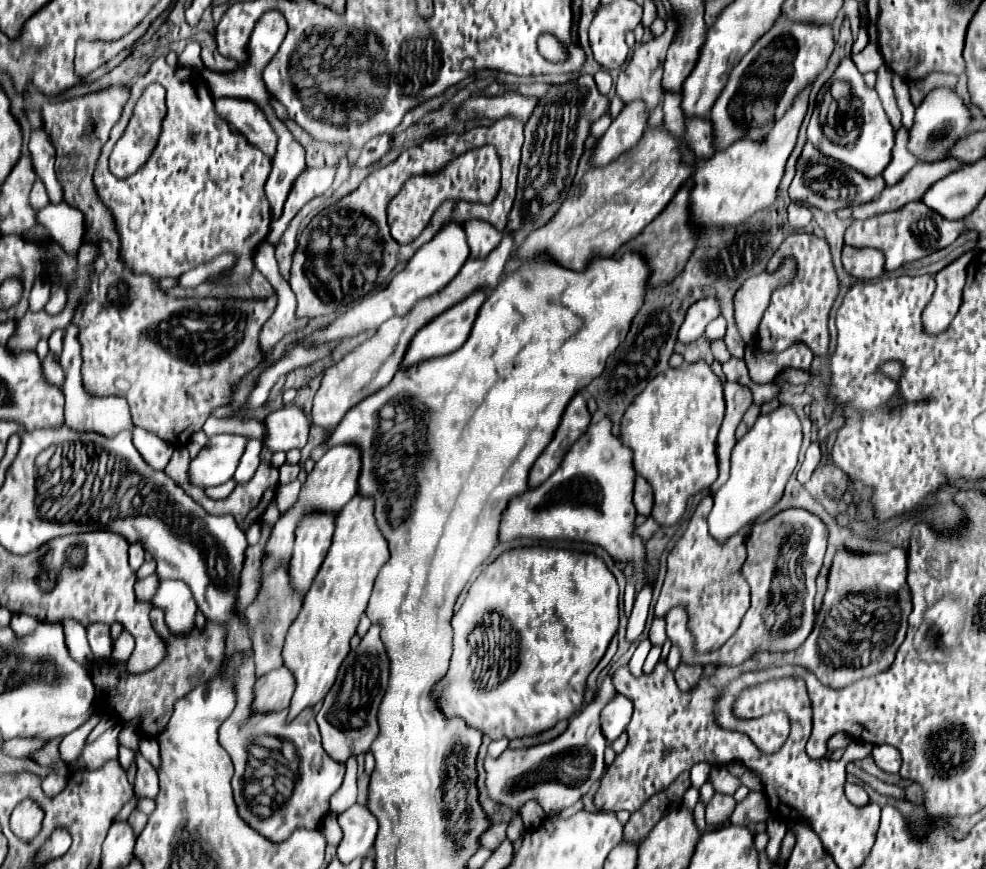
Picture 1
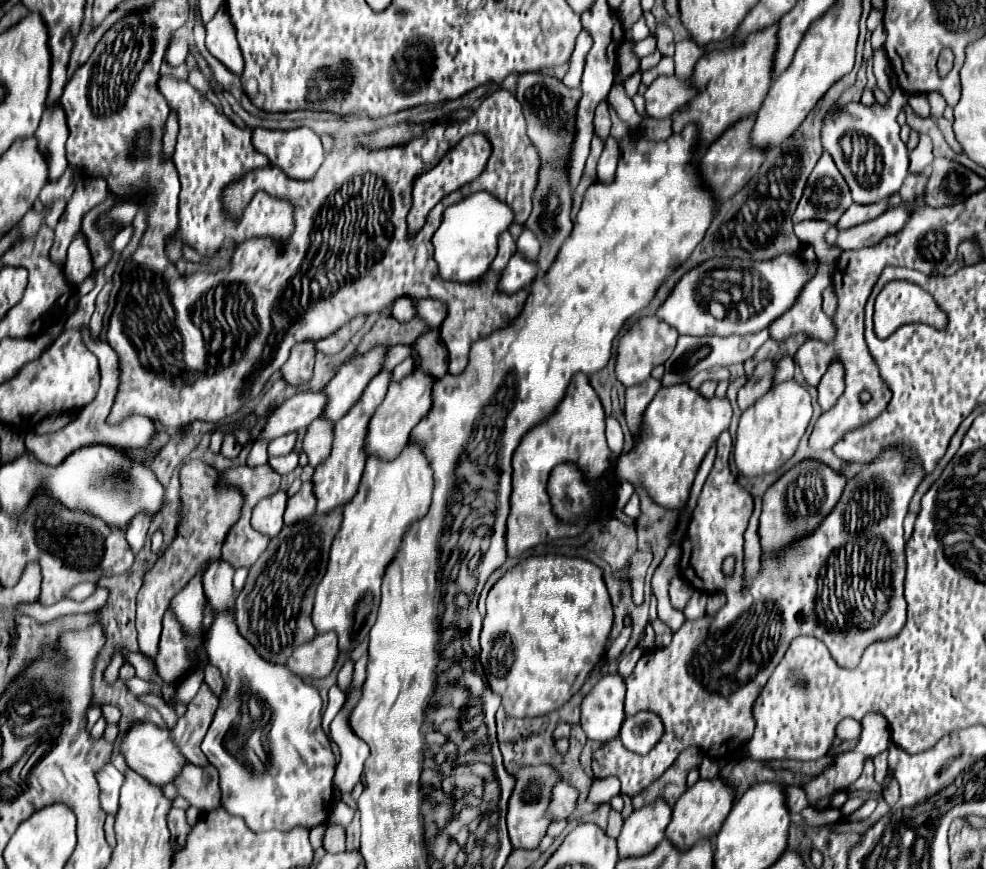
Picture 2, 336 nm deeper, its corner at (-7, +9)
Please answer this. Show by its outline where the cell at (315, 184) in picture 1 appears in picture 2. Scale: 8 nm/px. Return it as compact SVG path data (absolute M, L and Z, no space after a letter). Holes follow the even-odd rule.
M300 127L300 129L292 129L292 131L268 131L268 129L254 129L254 137L252 137L254 147L264 153L270 161L270 165L280 167L290 179L298 179L298 181L308 181L316 175L318 167L324 161L324 149L320 143L320 137L308 129L308 127Z

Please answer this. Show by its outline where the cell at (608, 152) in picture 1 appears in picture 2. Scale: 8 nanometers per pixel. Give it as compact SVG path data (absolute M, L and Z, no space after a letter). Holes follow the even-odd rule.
M658 77L646 89L646 113L654 119L670 117L676 109L688 103L696 95L696 87L692 81L680 81L678 77Z

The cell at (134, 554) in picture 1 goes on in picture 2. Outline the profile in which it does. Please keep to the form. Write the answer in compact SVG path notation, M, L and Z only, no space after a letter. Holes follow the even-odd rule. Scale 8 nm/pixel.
M138 513L126 527L126 539L132 547L134 553L138 553L146 541L146 533L148 533L148 527L150 527L150 521L152 521L152 515L148 513Z

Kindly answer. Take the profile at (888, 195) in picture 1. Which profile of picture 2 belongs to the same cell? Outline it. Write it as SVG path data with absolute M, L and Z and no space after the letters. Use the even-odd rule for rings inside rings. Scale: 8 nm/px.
M886 199L880 201L880 203L874 203L874 205L852 205L836 223L836 229L838 231L844 231L844 229L850 229L854 225L860 225L860 223L866 223L866 221L872 221L876 219L880 213L886 211Z

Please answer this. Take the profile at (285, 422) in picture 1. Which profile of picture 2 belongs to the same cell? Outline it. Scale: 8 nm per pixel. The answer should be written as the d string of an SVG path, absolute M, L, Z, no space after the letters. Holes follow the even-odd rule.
M380 345L372 347L364 355L358 355L356 359L344 363L338 369L338 373L322 389L328 395L326 411L322 415L324 419L330 419L336 423L352 409L352 405L360 399L370 379L382 371L386 351L388 349Z

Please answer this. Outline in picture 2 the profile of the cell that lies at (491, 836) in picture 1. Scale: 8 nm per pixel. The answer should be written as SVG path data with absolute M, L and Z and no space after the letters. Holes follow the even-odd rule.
M560 781L554 791L552 791L552 801L550 801L550 813L554 815L554 821L568 819L576 805L578 805L578 789L574 789L570 783Z

